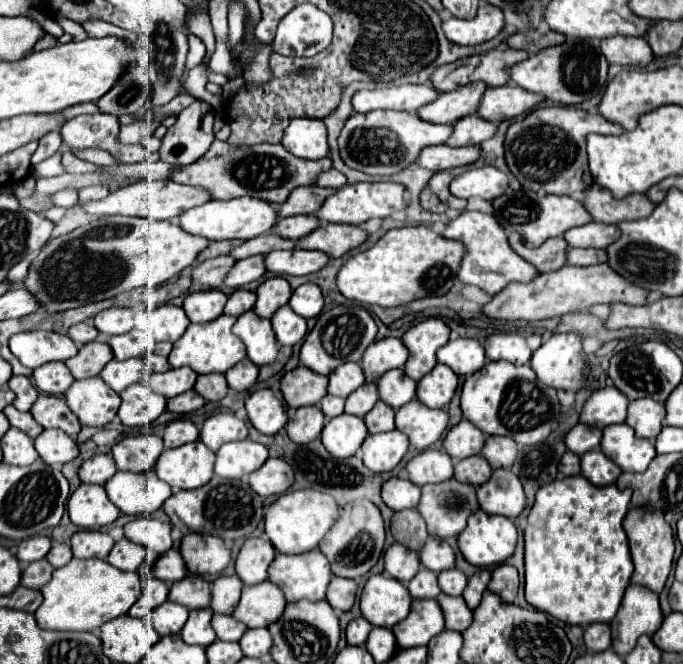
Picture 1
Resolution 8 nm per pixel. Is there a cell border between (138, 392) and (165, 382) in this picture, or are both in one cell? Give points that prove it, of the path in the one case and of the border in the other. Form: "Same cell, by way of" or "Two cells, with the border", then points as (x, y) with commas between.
Two cells, with the border (163, 373), (149, 373), (149, 377), (147, 377), (147, 385), (151, 389), (153, 389), (155, 393), (163, 395), (163, 397), (166, 397), (168, 400)

